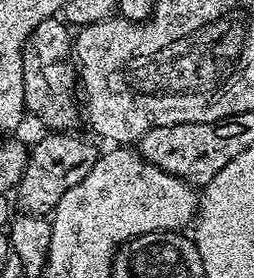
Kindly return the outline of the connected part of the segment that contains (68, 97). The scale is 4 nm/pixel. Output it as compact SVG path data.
M49 17L48 19L44 19L44 23L40 23L36 27L36 31L32 31L32 35L28 35L28 39L24 43L24 103L26 104L26 112L32 118L39 117L40 120L43 121L47 126L45 127L50 131L70 131L75 128L74 125L78 121L78 109L80 113L80 101L74 98L74 89L76 93L76 86L79 84L80 78L76 72L75 62L72 60L72 33L69 28L58 17Z

